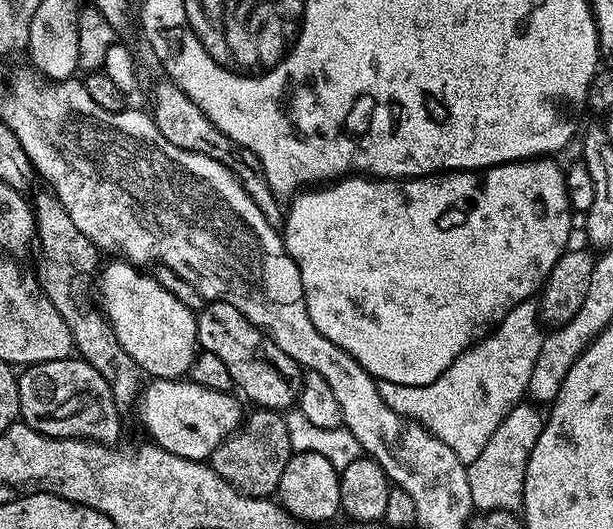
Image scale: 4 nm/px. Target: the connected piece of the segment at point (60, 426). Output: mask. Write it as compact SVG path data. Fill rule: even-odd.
M75 356L27 366L18 377L18 399L23 424L29 425L31 429L47 437L75 437L81 441L108 443L111 442L112 433L120 429L121 414L116 408L114 395L106 379L97 369L90 367L90 363L81 361Z

